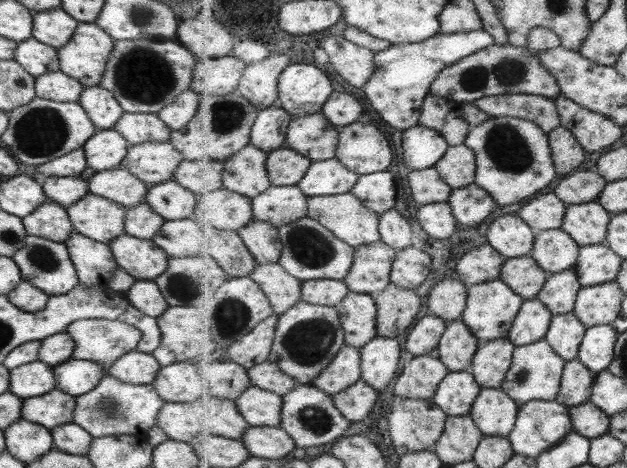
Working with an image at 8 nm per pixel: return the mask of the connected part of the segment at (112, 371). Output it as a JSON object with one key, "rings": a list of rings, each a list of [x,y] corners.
{"rings":[[[133,350],[116,359],[106,374],[129,385],[147,385],[155,379],[159,368],[151,354]]]}

